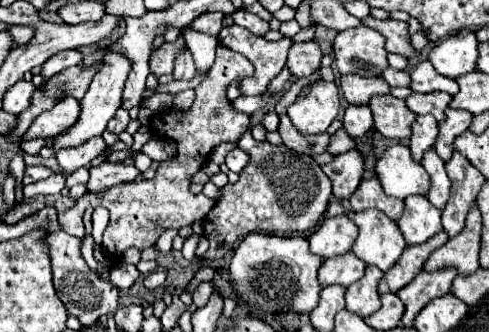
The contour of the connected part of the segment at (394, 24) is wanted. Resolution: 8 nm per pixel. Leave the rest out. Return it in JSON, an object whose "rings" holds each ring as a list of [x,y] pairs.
{"rings":[[[366,17],[362,19],[364,25],[368,27],[374,27],[376,31],[380,31],[384,37],[386,37],[386,49],[390,53],[398,53],[406,59],[410,59],[412,55],[416,55],[418,51],[412,47],[410,43],[410,33],[408,33],[408,23],[402,23],[402,21],[378,21],[374,17]]]}

